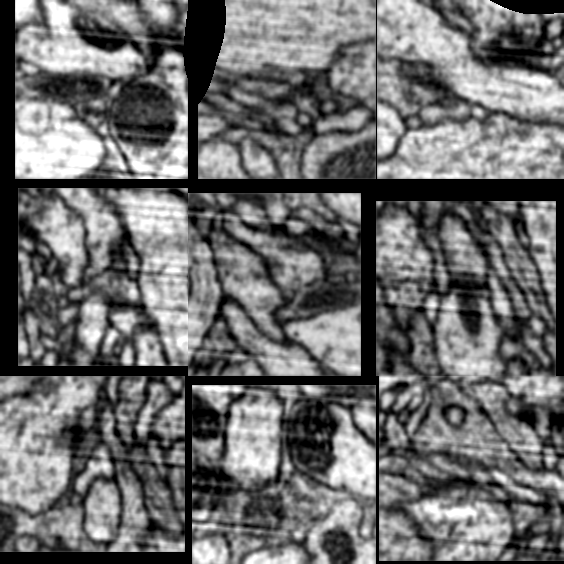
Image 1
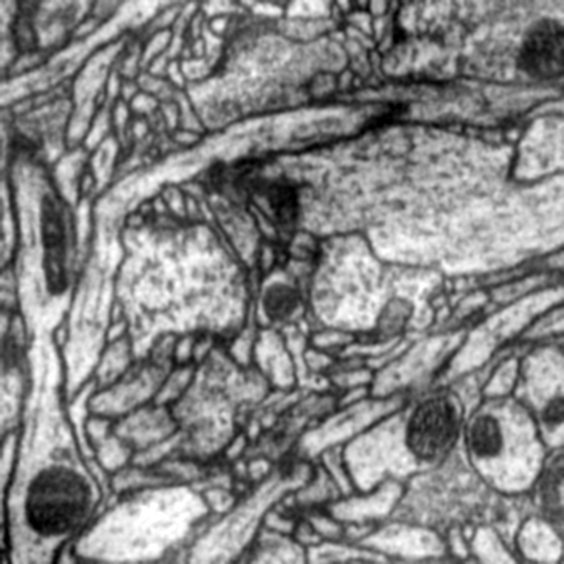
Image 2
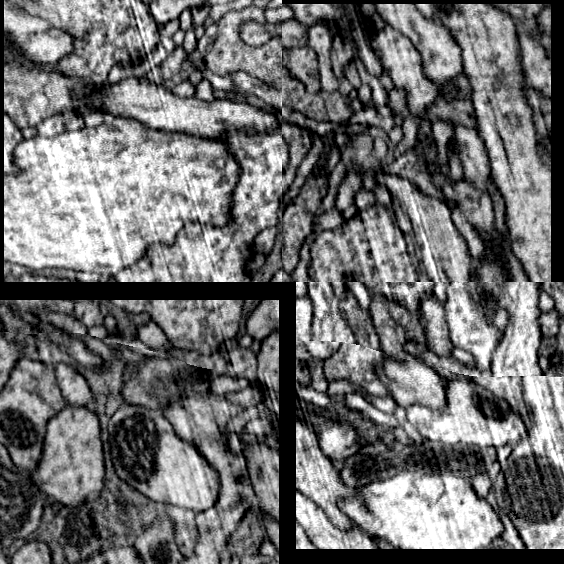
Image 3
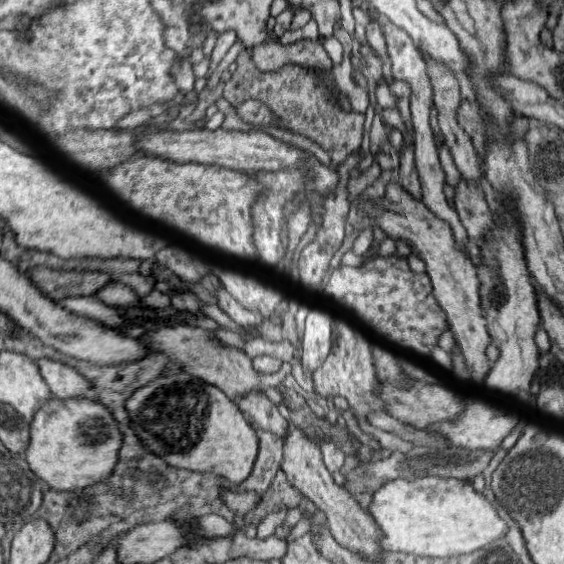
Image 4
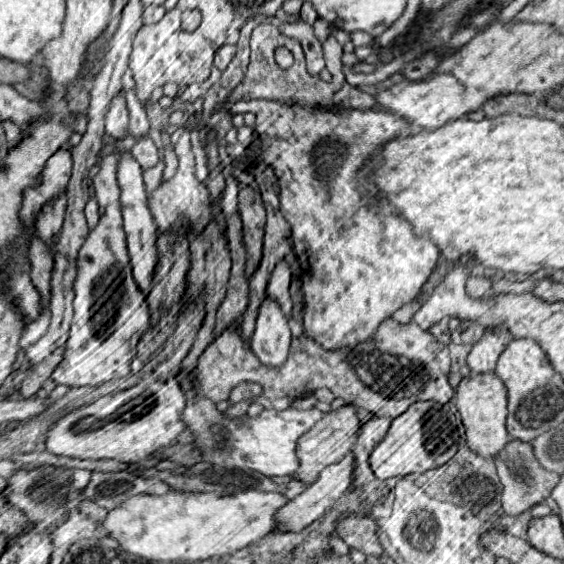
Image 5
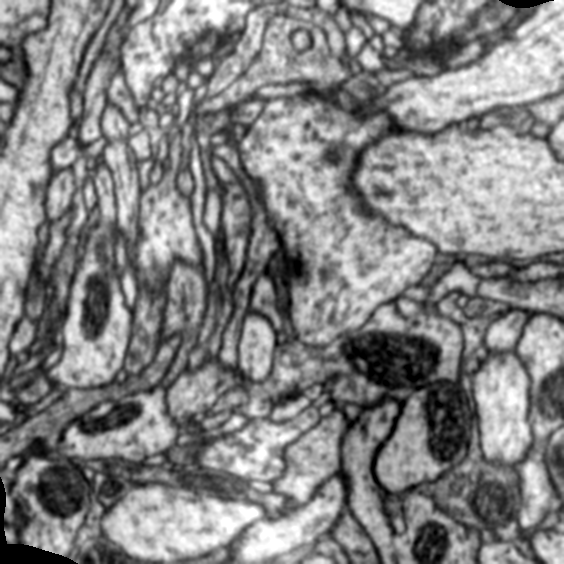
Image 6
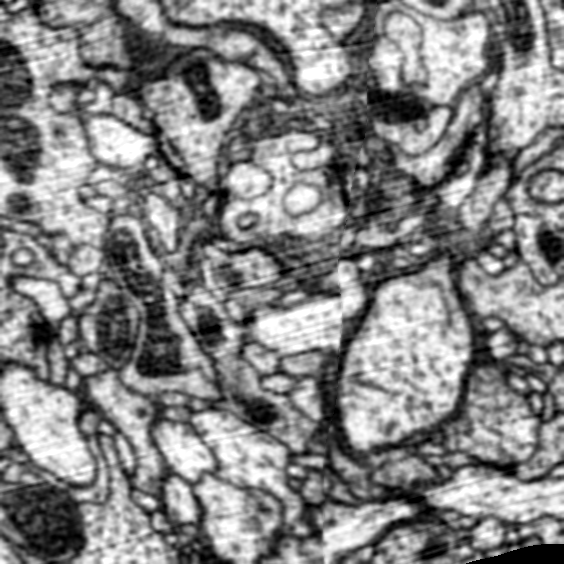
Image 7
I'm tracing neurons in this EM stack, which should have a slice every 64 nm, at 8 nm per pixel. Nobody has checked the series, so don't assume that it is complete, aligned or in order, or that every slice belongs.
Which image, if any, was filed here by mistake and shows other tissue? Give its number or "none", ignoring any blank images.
7

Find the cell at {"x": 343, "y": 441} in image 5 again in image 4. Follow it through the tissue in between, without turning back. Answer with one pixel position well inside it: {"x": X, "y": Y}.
{"x": 303, "y": 463}

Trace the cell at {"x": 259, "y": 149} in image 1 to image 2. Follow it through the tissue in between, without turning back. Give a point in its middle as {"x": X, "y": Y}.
{"x": 501, "y": 382}

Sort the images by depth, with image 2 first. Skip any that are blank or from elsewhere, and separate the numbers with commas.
2, 4, 3, 1, 6, 5

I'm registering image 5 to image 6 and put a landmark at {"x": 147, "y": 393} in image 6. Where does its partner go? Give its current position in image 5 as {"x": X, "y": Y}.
{"x": 160, "y": 386}

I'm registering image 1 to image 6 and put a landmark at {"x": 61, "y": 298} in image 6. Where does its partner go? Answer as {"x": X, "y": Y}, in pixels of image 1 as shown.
{"x": 510, "y": 303}

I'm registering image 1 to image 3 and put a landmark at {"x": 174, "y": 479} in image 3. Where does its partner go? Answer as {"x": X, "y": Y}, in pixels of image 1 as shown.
{"x": 355, "y": 467}

